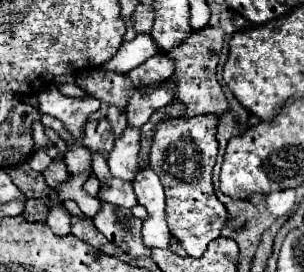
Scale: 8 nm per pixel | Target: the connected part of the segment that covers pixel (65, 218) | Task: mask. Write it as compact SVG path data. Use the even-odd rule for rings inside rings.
M56 205L54 209L50 209L48 219L46 219L48 227L56 233L56 235L68 235L70 233L70 215L64 207Z

